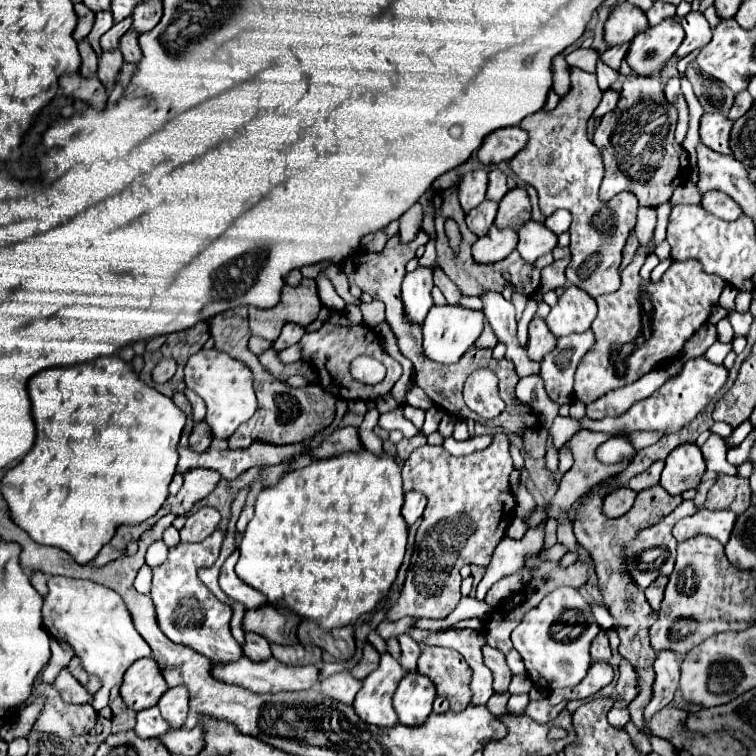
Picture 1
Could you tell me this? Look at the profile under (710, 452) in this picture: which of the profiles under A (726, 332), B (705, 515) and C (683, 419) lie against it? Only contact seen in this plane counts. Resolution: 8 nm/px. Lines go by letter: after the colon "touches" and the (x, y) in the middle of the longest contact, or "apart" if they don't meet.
A: apart
B: apart
C: apart

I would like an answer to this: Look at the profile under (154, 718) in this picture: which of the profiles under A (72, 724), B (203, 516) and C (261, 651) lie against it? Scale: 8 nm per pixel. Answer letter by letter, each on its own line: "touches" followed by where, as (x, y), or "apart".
A: apart
B: apart
C: apart

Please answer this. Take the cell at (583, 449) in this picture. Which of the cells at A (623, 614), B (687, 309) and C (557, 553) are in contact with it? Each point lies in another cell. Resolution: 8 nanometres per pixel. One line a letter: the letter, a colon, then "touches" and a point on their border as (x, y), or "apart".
A: touches (574, 535)
B: apart
C: touches (564, 545)

